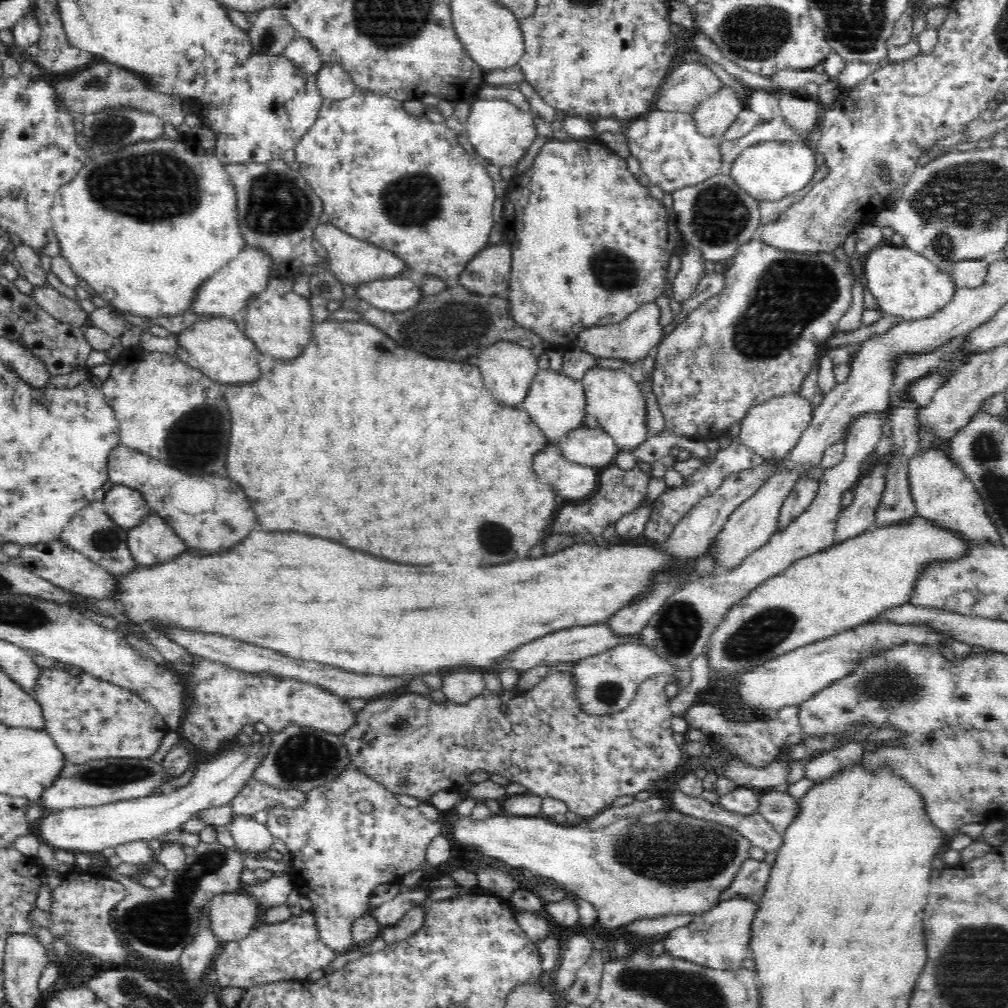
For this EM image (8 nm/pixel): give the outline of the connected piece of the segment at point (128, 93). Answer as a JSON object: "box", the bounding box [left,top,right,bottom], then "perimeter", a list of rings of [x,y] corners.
{"box":[53,64,186,126],"perimeter":[[[92,64],[92,68],[77,72],[78,76],[58,82],[53,86],[56,106],[60,111],[72,113],[74,116],[94,114],[94,112],[111,109],[110,106],[132,106],[135,110],[156,116],[164,122],[180,126],[185,122],[186,114],[180,99],[172,99],[167,94],[150,92],[141,78],[112,64]]]}

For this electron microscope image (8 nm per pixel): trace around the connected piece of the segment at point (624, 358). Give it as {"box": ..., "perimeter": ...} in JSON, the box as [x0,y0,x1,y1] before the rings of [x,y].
{"box":[576,301,662,364],"perimeter":[[[653,301],[642,303],[620,322],[584,328],[576,336],[576,344],[584,352],[598,358],[614,357],[614,360],[634,364],[634,362],[638,362],[642,358],[646,358],[648,354],[652,354],[656,345],[660,344],[662,329],[662,326],[660,326],[660,307]]]}

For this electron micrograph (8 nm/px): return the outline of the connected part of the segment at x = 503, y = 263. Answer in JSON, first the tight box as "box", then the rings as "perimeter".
{"box":[457,243,509,298],"perimeter":[[[507,243],[484,247],[474,254],[457,274],[457,282],[464,290],[480,296],[507,298],[509,287],[509,246]]]}

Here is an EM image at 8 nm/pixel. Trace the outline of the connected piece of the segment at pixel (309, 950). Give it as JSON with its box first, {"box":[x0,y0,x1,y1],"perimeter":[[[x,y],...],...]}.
{"box":[213,911,336,988],"perimeter":[[[303,911],[278,924],[260,925],[252,928],[240,940],[226,941],[224,949],[213,958],[213,970],[218,986],[250,988],[280,980],[306,979],[314,970],[320,970],[336,956],[336,952],[324,946],[317,938],[313,926],[313,914]]]}

